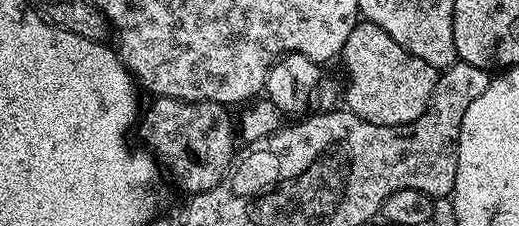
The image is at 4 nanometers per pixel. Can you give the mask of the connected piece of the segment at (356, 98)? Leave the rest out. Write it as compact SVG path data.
M356 23L355 29L345 41L341 53L342 60L343 68L347 71L345 108L357 118L373 122L373 126L401 126L421 118L421 114L426 112L437 83L437 69L397 46L397 42L393 42L393 38L389 38L389 34L385 34L385 30L381 30L376 24Z

